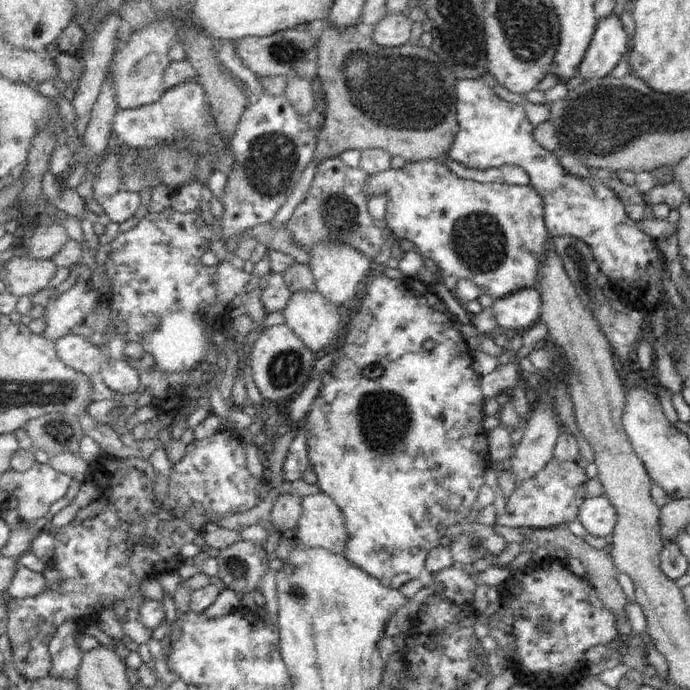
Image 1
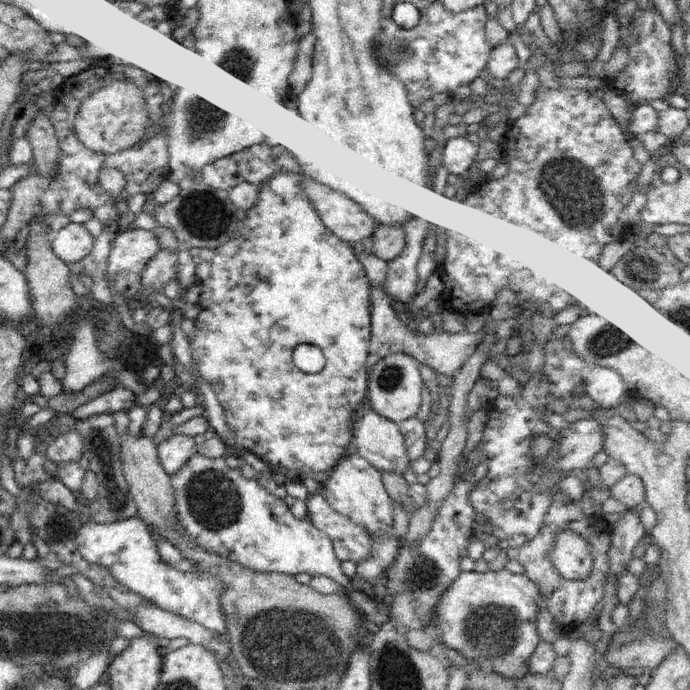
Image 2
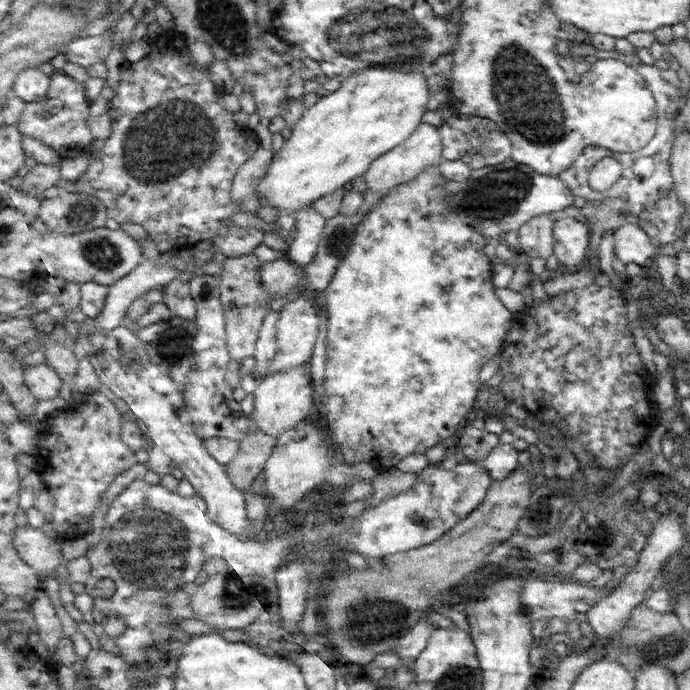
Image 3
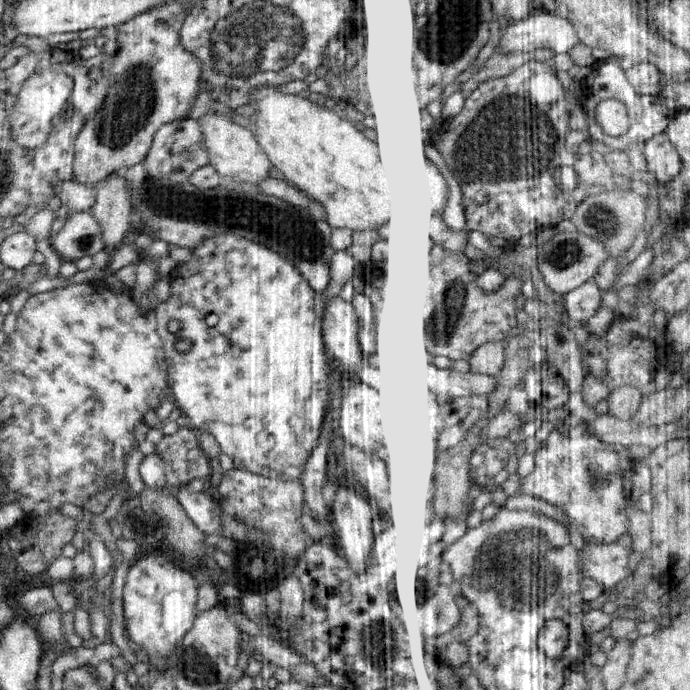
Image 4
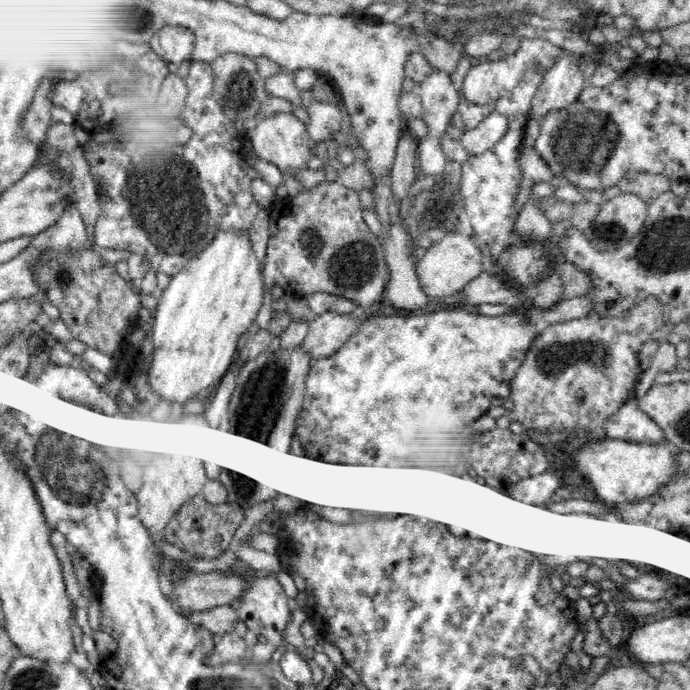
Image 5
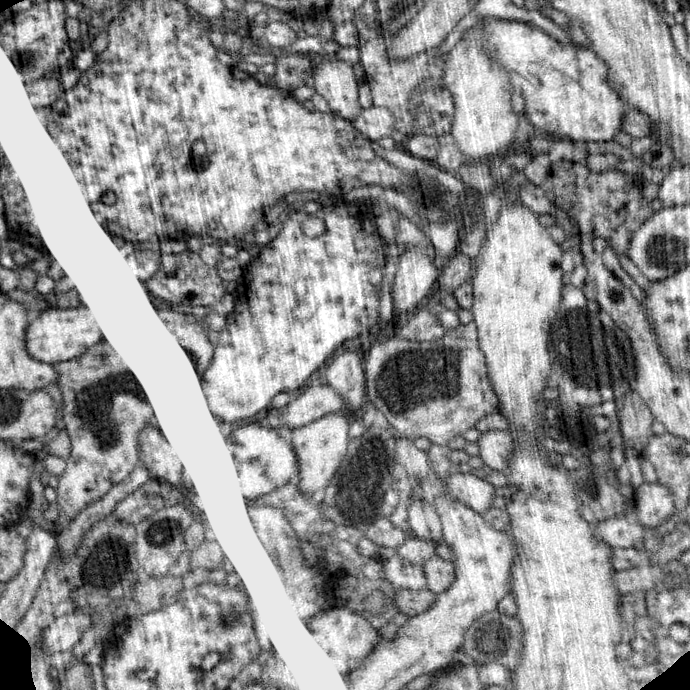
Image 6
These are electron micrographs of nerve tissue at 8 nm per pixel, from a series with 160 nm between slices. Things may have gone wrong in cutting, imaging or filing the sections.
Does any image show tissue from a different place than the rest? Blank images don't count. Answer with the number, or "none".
none

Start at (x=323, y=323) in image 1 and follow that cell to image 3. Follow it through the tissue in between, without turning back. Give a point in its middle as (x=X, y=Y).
(x=282, y=401)

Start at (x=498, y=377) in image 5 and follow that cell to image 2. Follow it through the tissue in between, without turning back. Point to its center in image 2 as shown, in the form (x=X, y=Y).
(x=283, y=281)

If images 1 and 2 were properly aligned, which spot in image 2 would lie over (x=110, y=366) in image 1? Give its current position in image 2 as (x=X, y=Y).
(x=573, y=369)

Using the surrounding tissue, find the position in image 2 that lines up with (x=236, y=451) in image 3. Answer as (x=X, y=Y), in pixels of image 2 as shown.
(x=428, y=515)

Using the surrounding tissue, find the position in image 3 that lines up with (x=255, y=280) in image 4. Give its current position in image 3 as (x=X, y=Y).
(x=396, y=280)

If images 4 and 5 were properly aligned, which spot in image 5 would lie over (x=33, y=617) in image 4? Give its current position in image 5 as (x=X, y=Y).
(x=665, y=630)

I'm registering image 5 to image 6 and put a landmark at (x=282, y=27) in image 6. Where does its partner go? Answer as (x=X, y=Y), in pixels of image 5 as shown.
(x=285, y=669)

